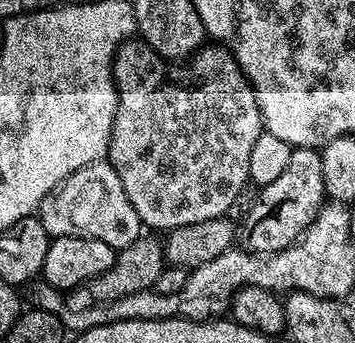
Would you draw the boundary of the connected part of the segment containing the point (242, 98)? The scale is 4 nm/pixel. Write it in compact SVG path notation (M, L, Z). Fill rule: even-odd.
M127 39L114 52L114 86L118 92L118 106L116 107L116 119L112 123L108 160L110 166L116 171L116 175L120 175L124 195L128 195L128 203L132 203L143 226L150 231L158 231L154 229L169 231L176 227L188 227L188 223L204 223L208 219L227 216L231 212L229 209L233 207L234 200L241 195L242 188L250 181L248 158L252 155L252 147L256 139L260 139L264 131L254 89L250 86L250 80L243 75L242 68L236 63L234 54L217 43L206 43L185 63L175 63L167 61L155 49L151 49L145 41Z

